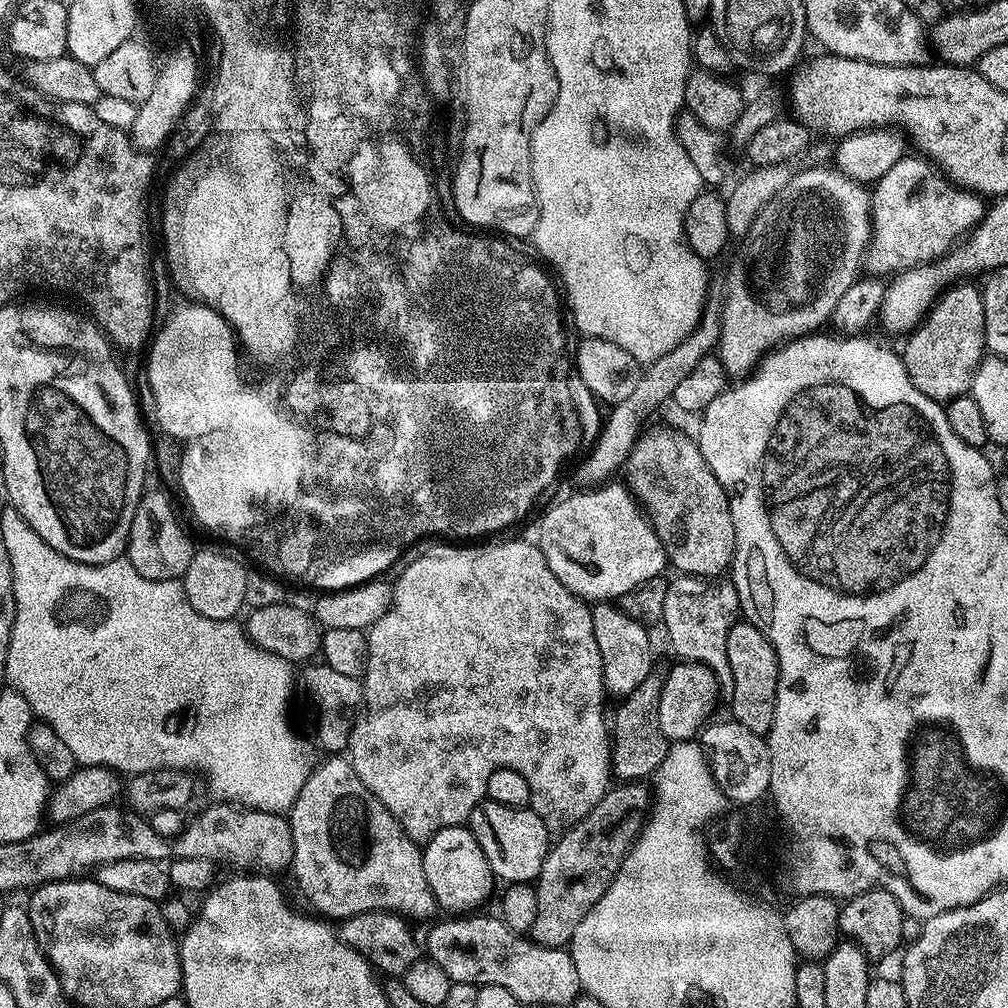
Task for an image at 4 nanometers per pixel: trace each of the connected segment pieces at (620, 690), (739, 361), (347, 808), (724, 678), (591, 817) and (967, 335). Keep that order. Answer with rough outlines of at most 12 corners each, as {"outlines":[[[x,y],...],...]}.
{"outlines":[[[591,605],[604,686],[623,698],[653,675],[649,629]],[[797,171],[728,272],[718,355],[747,373],[861,275],[872,193]],[[332,754],[291,806],[317,913],[438,912],[421,845]],[[731,582],[669,583],[662,627],[679,659],[734,694],[726,638],[742,602]],[[620,782],[549,847],[535,943],[567,949],[650,812]],[[956,282],[902,347],[926,398],[967,396],[986,355],[984,293]]]}

